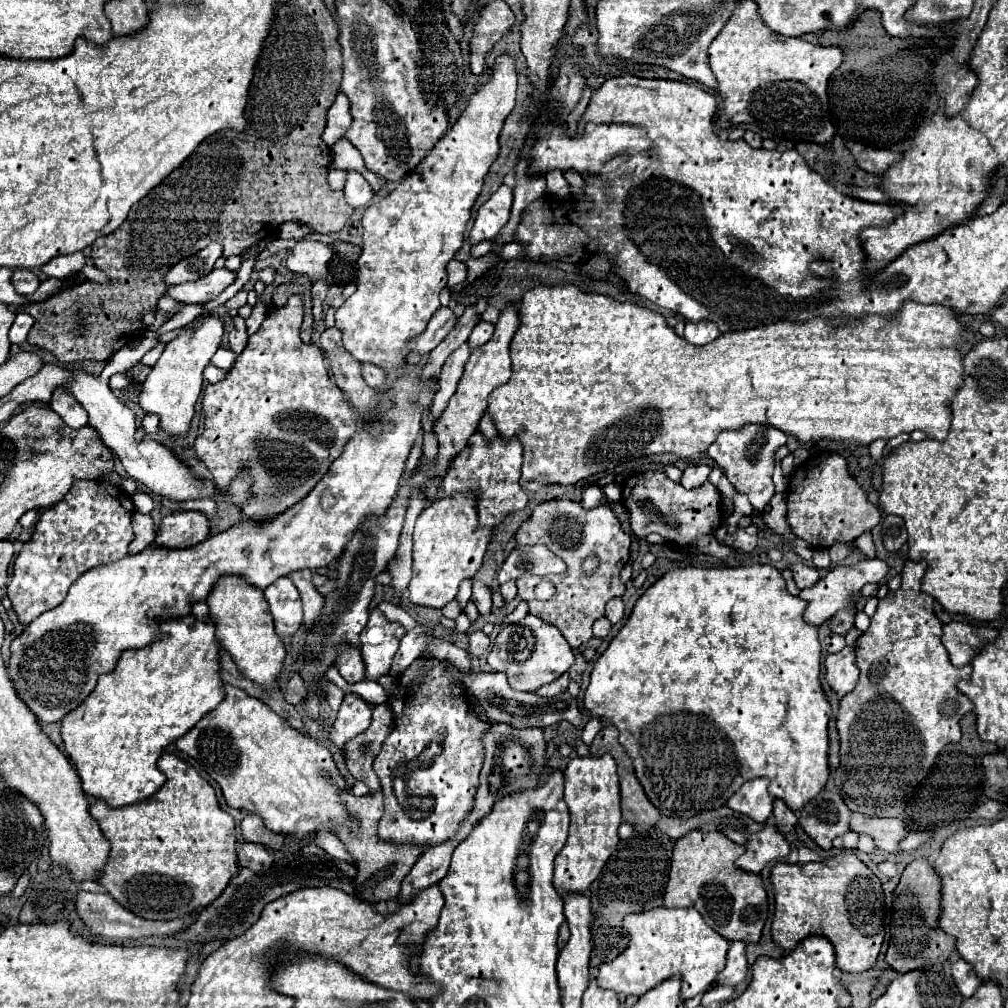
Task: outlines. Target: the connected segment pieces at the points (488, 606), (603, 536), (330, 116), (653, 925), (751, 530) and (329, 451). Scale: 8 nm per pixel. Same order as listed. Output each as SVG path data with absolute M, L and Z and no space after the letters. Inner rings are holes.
M477 580L477 588L475 588L475 598L473 598L477 610L481 612L481 616L489 616L491 610L493 610L493 604L491 604L491 590L489 586L485 586L481 580Z
M547 500L533 510L531 522L521 524L521 528L515 534L515 540L517 546L543 544L567 564L567 570L563 574L553 574L545 578L535 578L535 576L517 578L517 588L519 588L519 598L527 602L529 612L533 616L541 618L547 624L557 626L561 634L567 638L567 642L573 648L579 648L593 636L591 632L593 622L605 616L605 604L625 594L625 584L621 582L619 574L629 560L629 546L631 546L629 534L621 530L617 516L607 506L585 510L581 504L573 500ZM587 556L599 558L599 568L591 576L585 576L583 572L583 558ZM543 580L549 580L555 586L555 594L551 600L535 598L533 590Z
M337 94L337 100L327 112L327 126L323 132L323 140L327 146L333 146L347 130L351 124L351 114L349 114L349 100L343 94Z
M651 908L639 914L629 914L623 920L623 930L631 936L629 946L611 962L597 970L597 984L625 996L643 996L659 982L673 974L681 976L681 998L693 998L709 988L717 970L725 966L729 942L719 938L715 930L705 926L705 920L695 908Z
M751 524L747 528L739 528L735 534L727 534L721 544L737 550L737 552L751 552L757 546L757 526Z
M291 296L283 308L271 308L261 328L249 336L235 366L221 382L209 384L203 394L205 428L195 440L195 450L221 490L225 490L243 468L251 470L251 498L239 510L245 520L267 522L303 500L343 452L349 438L359 430L357 412L331 380L321 348L317 344L305 344L299 338L301 322L303 302L299 296Z

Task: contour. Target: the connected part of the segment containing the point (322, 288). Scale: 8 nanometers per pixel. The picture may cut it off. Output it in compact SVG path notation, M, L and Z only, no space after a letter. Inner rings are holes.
M317 282L311 288L311 300L313 300L313 318L319 324L323 320L323 300L327 296L327 282Z

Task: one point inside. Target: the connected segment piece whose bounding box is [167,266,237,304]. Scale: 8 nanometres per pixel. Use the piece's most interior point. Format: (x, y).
(208, 288)

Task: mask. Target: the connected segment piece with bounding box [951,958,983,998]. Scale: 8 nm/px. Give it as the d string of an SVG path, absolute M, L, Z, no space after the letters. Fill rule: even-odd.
M961 958L951 964L951 972L953 972L953 980L957 982L959 992L961 992L965 998L973 996L975 990L977 990L977 988L981 986L981 982L983 982L983 980L975 974L973 966L971 966L969 962L961 960Z

